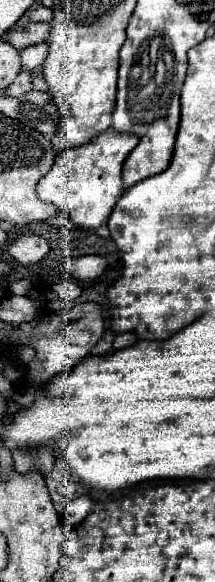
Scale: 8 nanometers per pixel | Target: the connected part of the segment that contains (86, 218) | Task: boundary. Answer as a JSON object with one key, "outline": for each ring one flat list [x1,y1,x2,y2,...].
{"outline":[[108,128,92,142,72,148,60,154,46,176,38,182,38,198,42,202,50,202,58,212,64,212,74,224,82,228,100,228,108,222,112,208,124,192,122,182,122,164,130,150,138,144,138,136,122,134,114,128]]}

